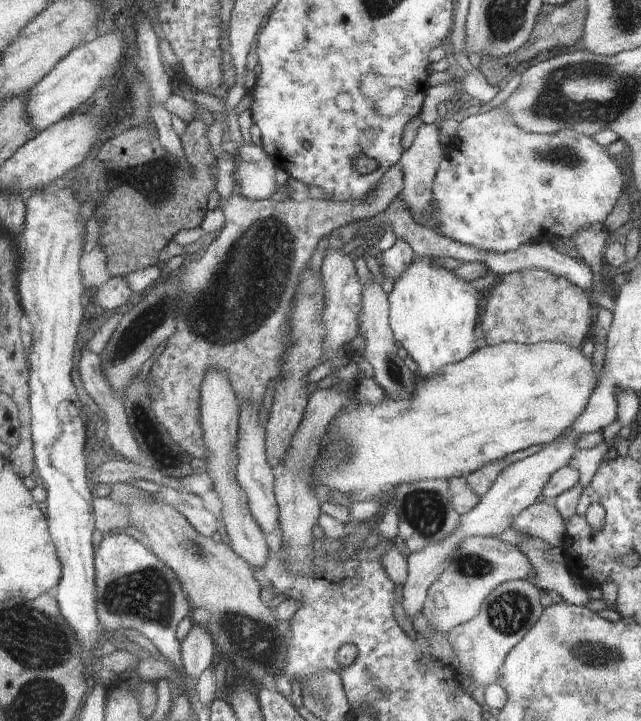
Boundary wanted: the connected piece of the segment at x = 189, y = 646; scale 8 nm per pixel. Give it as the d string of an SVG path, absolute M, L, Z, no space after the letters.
M204 622L196 624L183 642L183 660L185 670L192 677L200 677L214 668L217 646Z

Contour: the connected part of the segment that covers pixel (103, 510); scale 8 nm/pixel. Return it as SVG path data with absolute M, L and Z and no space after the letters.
M109 497L95 498L97 529L110 536L118 529L131 526L128 506L119 504Z

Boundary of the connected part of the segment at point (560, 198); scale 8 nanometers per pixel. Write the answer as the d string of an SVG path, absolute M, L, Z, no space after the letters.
M503 104L498 107L494 106L492 110L484 114L478 113L475 116L465 116L464 120L459 123L456 136L452 137L450 142L444 146L446 156L433 183L434 201L439 207L437 213L439 228L436 232L441 232L441 235L446 236L448 239L473 247L476 251L506 253L516 251L525 243L540 245L541 243L548 244L562 239L565 241L566 238L571 239L574 234L580 232L585 226L606 224L607 220L614 214L625 188L625 174L617 165L616 160L608 153L607 148L600 146L593 137L570 128L556 133L523 132L522 129L513 124L507 112L501 112L501 106Z

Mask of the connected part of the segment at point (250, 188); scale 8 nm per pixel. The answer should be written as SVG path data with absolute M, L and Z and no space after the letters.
M267 156L260 162L237 161L236 190L251 200L270 200L278 190L275 182L274 160Z

